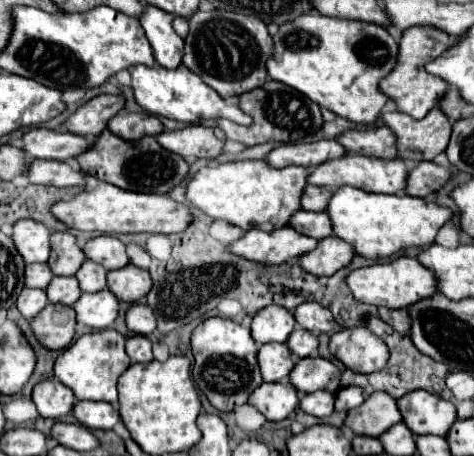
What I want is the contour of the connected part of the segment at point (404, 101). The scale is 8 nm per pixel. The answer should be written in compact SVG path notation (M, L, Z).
M411 27L411 31L403 31L397 63L379 83L379 91L397 105L397 111L407 113L413 119L423 119L439 103L439 97L443 97L443 91L447 91L447 83L435 75L427 75L423 65L437 59L443 51L447 51L447 47L451 47L451 43L455 43L455 37L443 35L443 31L435 31L433 27Z

